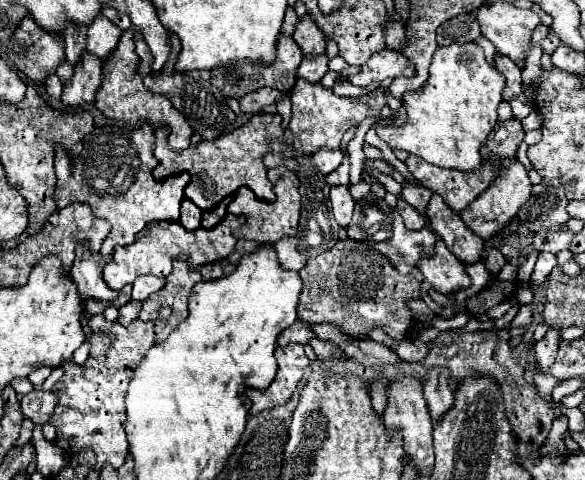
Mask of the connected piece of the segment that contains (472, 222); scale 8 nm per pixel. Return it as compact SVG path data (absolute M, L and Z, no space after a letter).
M500 158L500 164L502 164L502 170L496 176L496 182L492 182L492 186L488 186L488 190L484 190L484 194L480 194L474 202L470 202L460 212L466 226L484 240L494 236L498 230L502 230L518 214L520 206L524 202L528 202L528 198L530 198L532 184L530 184L526 168L516 158L508 158L508 162L504 162L504 158Z

